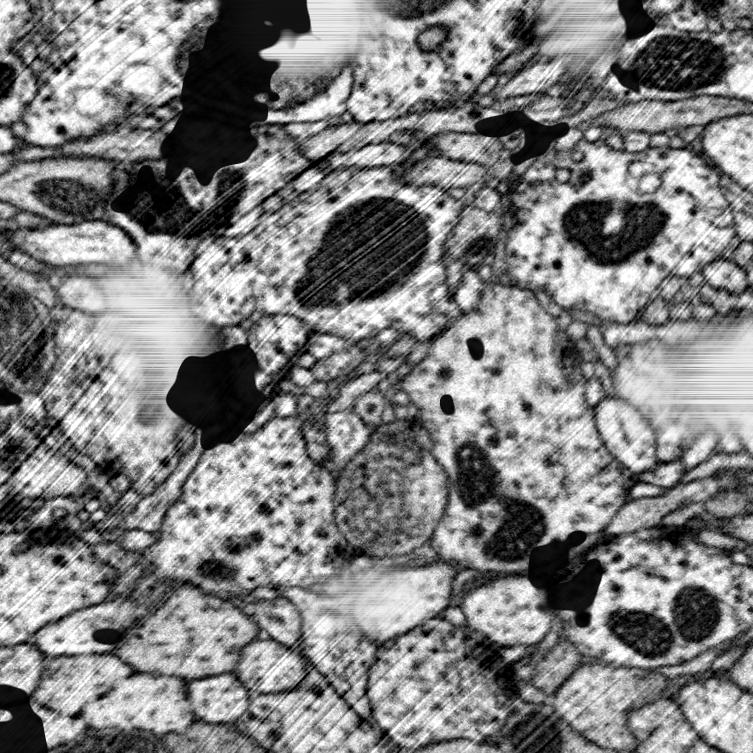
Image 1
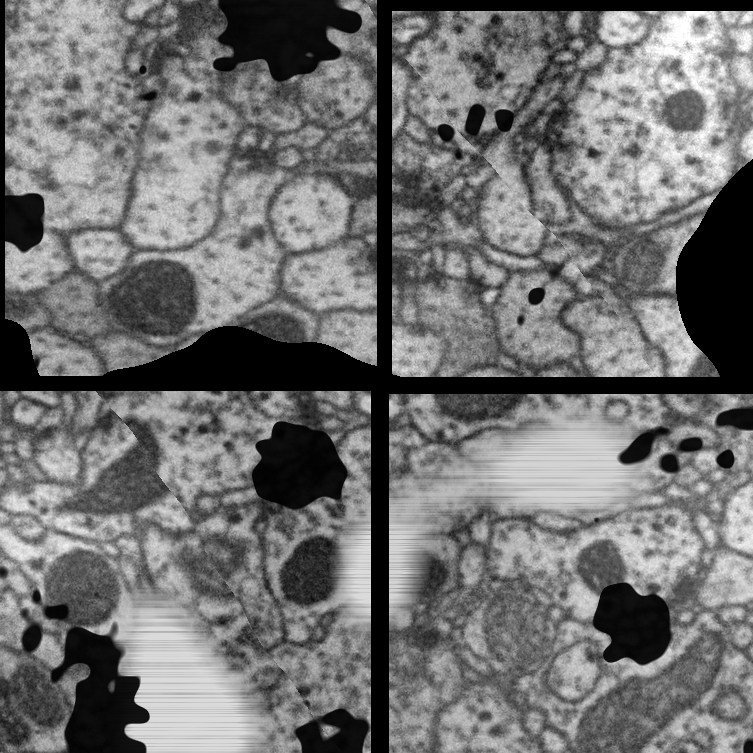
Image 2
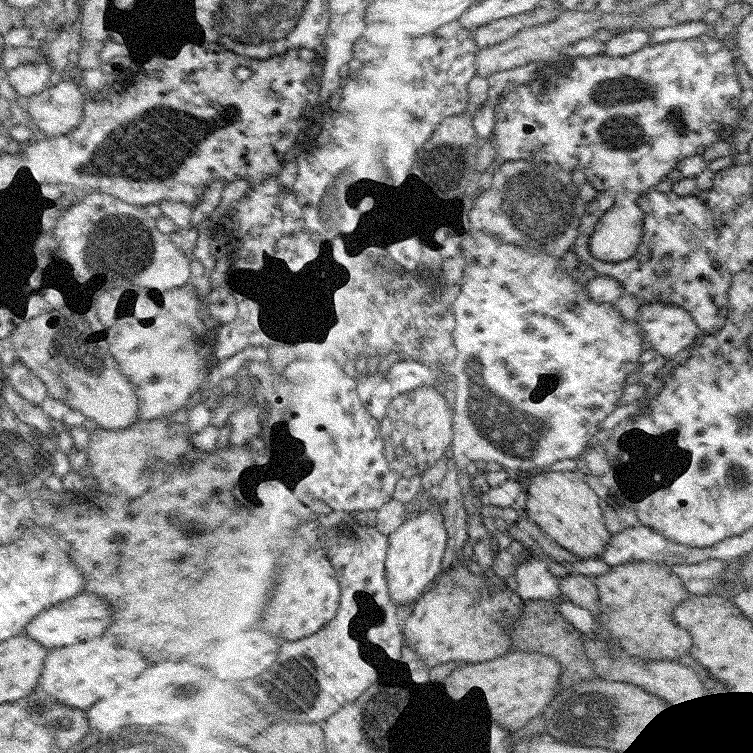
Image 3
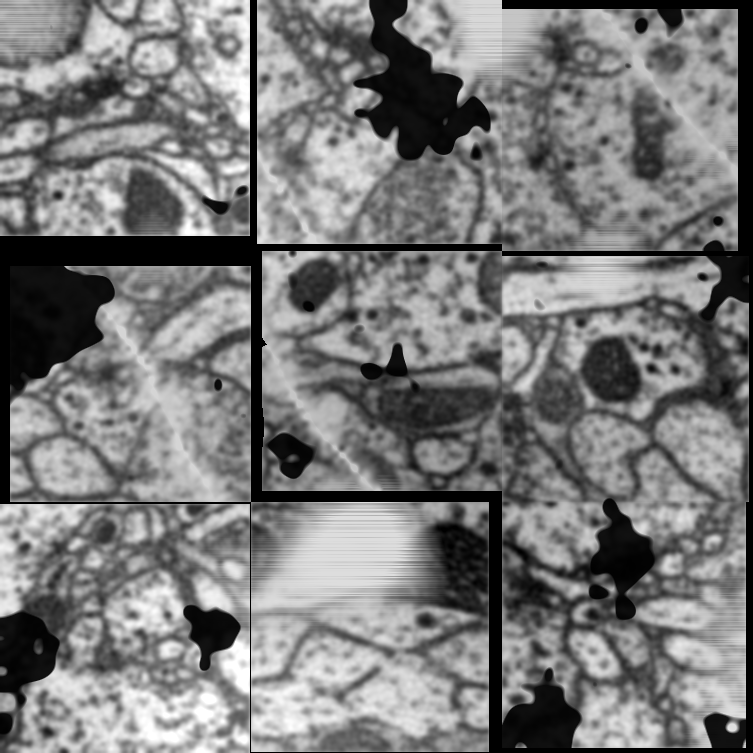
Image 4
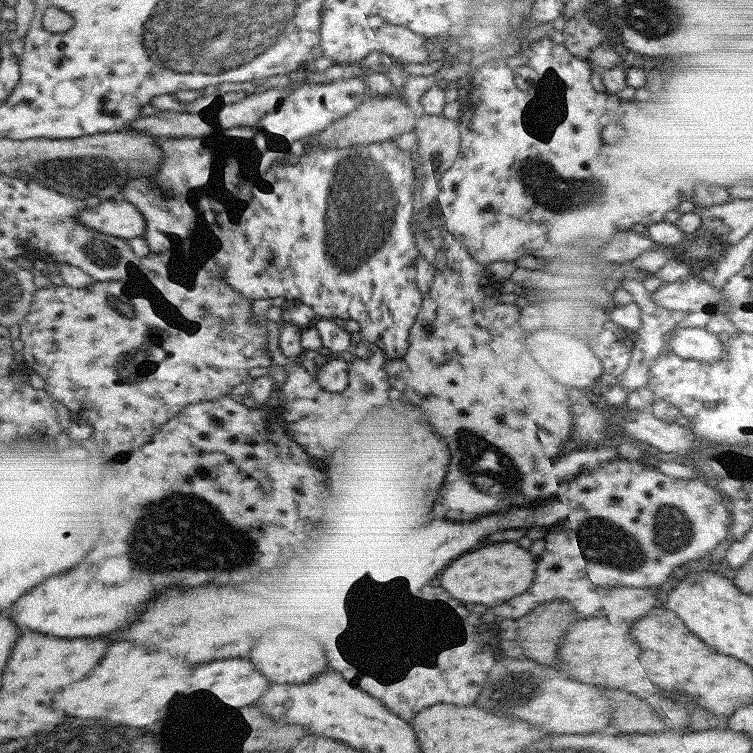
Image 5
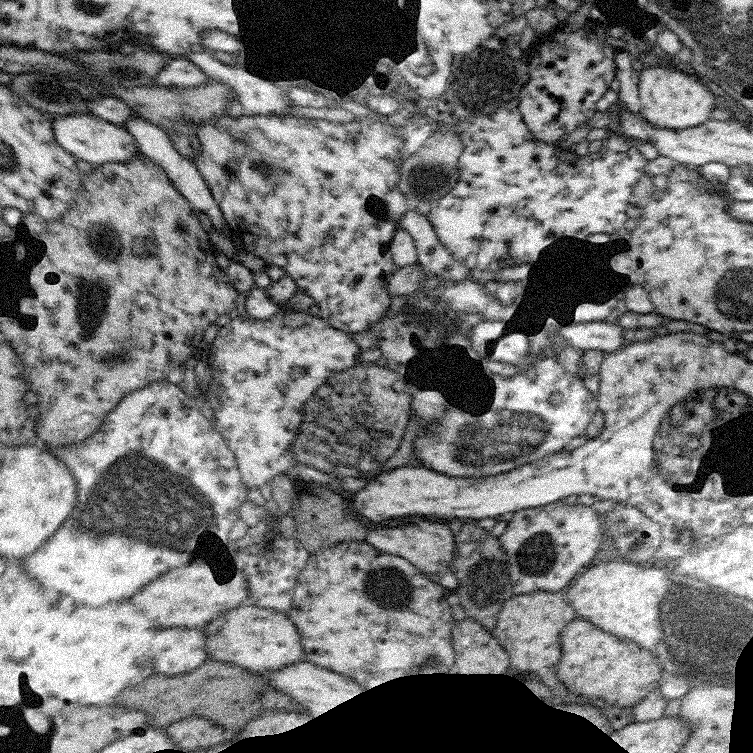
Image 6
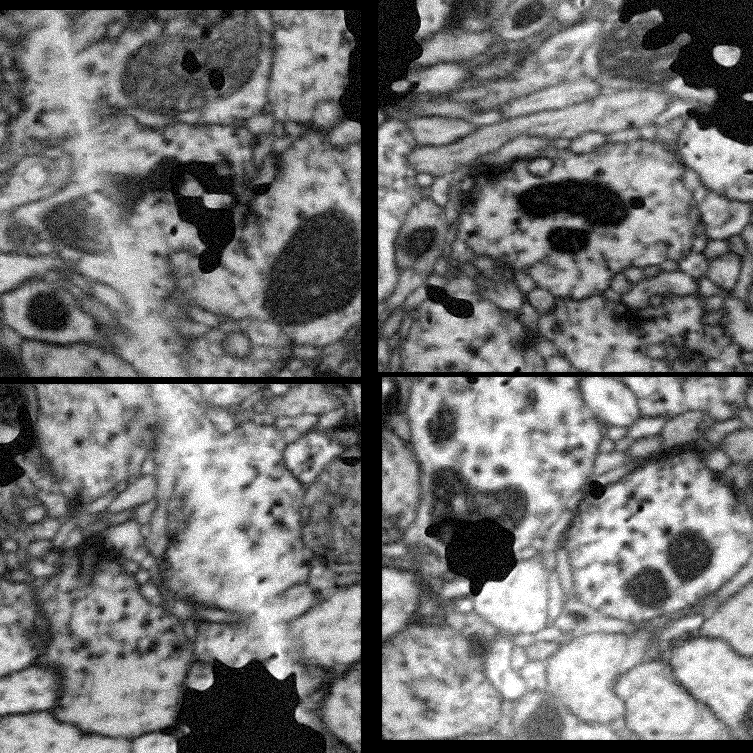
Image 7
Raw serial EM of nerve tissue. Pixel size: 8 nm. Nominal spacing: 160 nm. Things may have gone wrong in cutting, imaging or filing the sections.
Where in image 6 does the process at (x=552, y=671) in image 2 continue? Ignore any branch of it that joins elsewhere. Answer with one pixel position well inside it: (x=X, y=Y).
(x=519, y=201)

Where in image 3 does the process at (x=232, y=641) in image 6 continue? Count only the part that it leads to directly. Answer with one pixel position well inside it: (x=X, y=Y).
(x=309, y=596)

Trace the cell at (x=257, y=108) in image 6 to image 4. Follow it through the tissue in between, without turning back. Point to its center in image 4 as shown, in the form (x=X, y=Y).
(x=190, y=170)

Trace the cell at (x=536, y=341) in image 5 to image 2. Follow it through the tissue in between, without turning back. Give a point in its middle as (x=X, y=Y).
(x=615, y=27)

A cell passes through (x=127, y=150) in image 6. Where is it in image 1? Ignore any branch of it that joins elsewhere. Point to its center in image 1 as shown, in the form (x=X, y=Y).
(x=90, y=243)

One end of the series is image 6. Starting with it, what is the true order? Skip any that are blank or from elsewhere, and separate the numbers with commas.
6, 4, 5, 1, 7, 3, 2

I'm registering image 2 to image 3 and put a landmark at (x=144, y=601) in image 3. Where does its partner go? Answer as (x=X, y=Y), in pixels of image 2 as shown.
(x=51, y=159)

